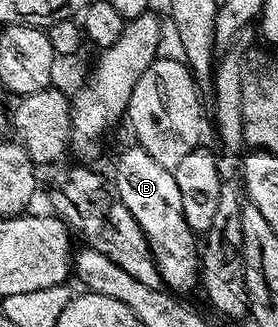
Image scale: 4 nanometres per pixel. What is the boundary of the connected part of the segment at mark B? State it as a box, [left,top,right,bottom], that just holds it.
[113,146,201,294]

